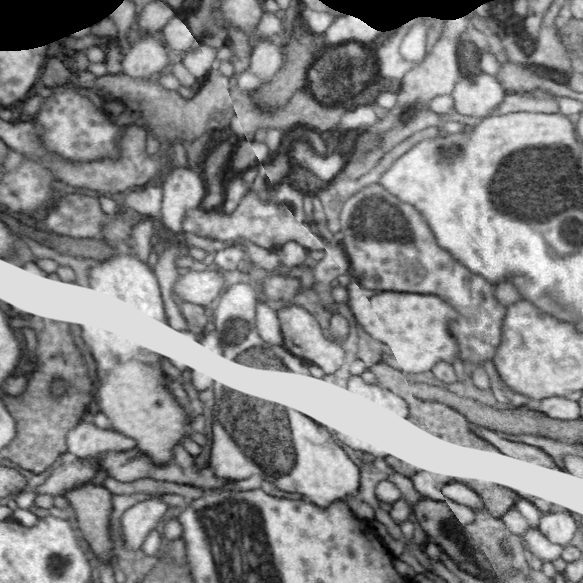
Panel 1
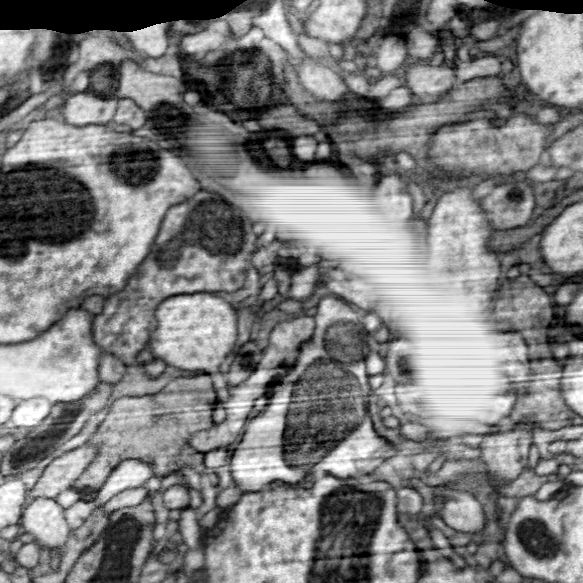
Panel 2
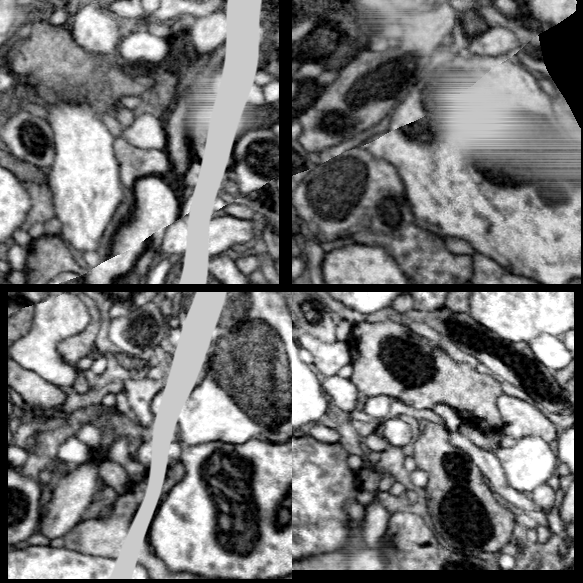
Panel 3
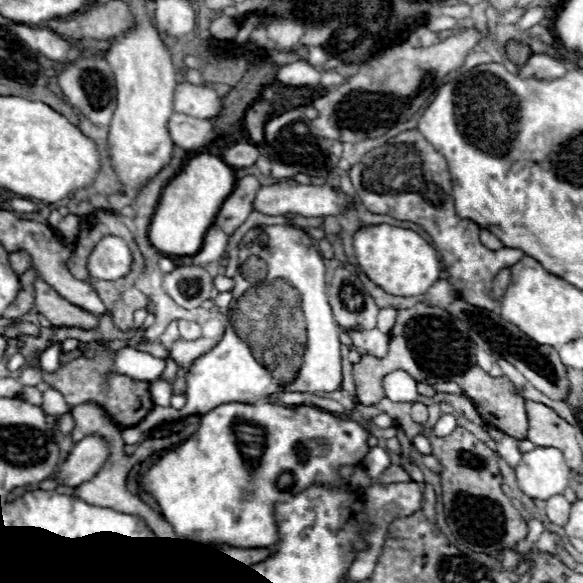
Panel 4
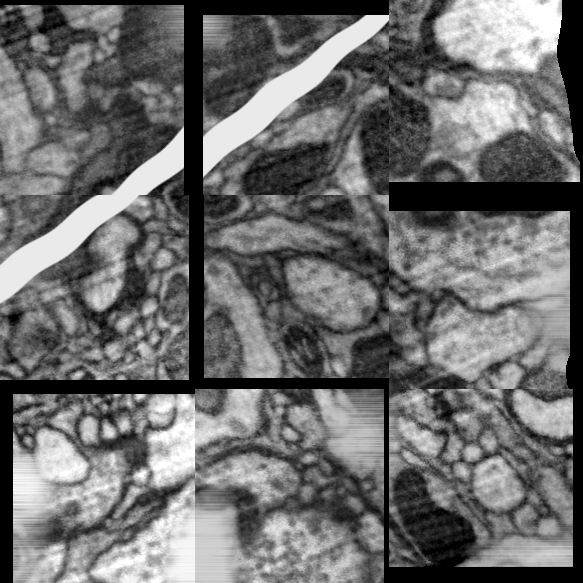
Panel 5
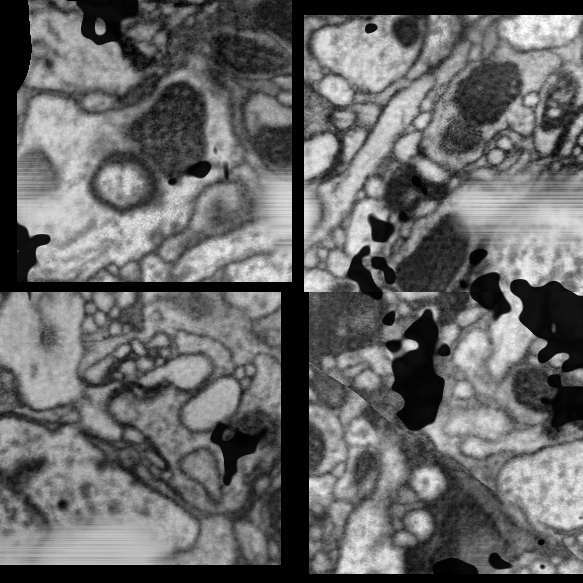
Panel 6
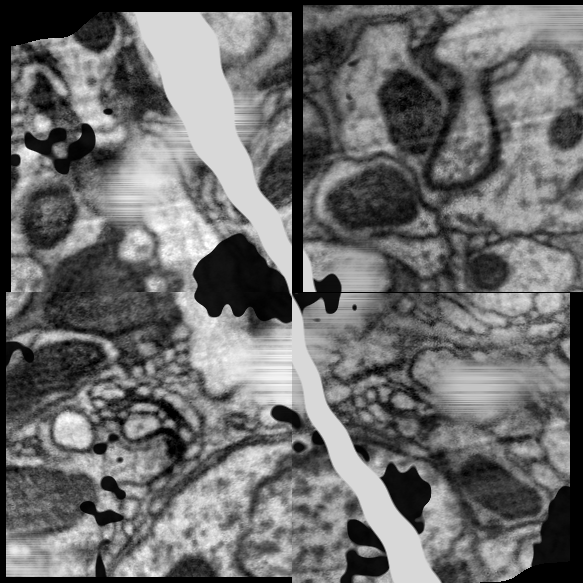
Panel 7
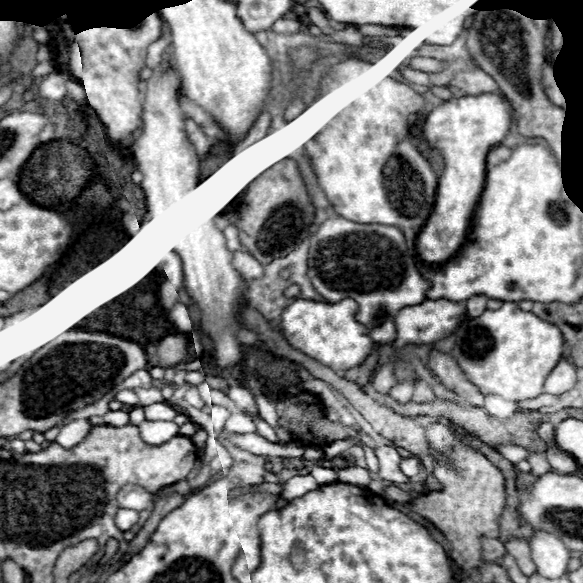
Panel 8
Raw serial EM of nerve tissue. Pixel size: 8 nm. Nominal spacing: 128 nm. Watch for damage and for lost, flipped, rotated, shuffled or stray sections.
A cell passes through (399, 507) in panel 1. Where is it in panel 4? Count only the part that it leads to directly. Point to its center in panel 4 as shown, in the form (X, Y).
(419, 412)

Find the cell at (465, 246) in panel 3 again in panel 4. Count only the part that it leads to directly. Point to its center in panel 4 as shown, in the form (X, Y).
(489, 241)

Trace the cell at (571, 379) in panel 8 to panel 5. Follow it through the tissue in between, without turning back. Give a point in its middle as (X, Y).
(509, 377)

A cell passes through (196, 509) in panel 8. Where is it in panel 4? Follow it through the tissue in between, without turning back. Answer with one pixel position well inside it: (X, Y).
(222, 486)

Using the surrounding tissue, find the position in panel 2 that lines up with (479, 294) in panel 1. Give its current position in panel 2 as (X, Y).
(111, 298)

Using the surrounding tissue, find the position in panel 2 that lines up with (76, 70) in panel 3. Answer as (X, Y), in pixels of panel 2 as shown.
(466, 127)

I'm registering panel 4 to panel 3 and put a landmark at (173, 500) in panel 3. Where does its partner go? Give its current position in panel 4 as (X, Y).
(187, 452)

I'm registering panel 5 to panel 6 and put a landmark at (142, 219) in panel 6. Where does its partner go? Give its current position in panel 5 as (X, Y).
(409, 247)

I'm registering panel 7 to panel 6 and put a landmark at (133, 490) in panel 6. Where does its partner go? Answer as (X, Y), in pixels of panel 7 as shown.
(157, 537)

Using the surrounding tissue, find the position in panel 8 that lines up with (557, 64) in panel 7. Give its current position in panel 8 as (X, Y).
(544, 149)

